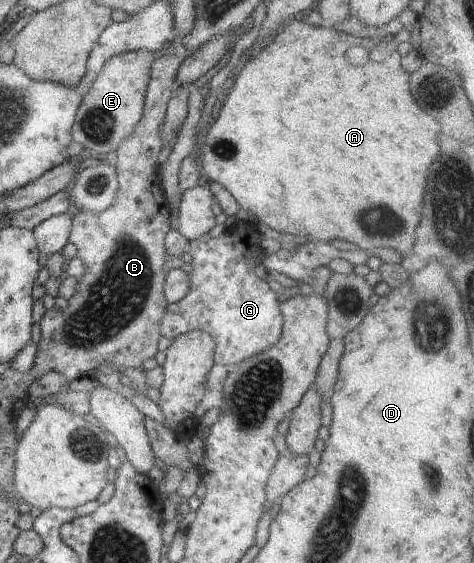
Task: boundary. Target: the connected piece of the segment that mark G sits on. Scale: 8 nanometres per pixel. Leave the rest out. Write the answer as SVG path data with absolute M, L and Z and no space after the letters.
M237 222L220 236L211 238L210 235L201 236L199 239L189 241L188 252L192 256L192 271L188 273L190 280L189 289L184 299L177 303L168 303L164 310L164 318L160 322L160 334L164 338L173 340L181 334L193 330L204 331L216 342L213 360L215 364L238 364L244 358L250 358L256 352L266 350L278 338L283 327L283 316L280 312L281 299L277 293L270 289L268 283L258 277L252 268L260 263L259 243L261 235L251 223Z

